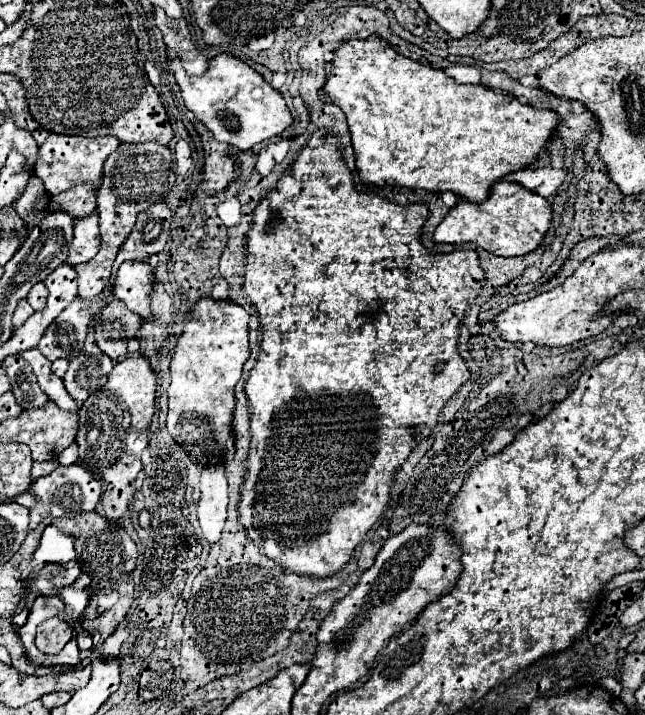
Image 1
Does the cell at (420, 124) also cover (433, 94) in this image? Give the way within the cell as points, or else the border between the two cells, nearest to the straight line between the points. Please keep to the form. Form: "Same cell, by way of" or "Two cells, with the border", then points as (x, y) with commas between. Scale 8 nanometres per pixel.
Same cell, by way of (416, 109)

